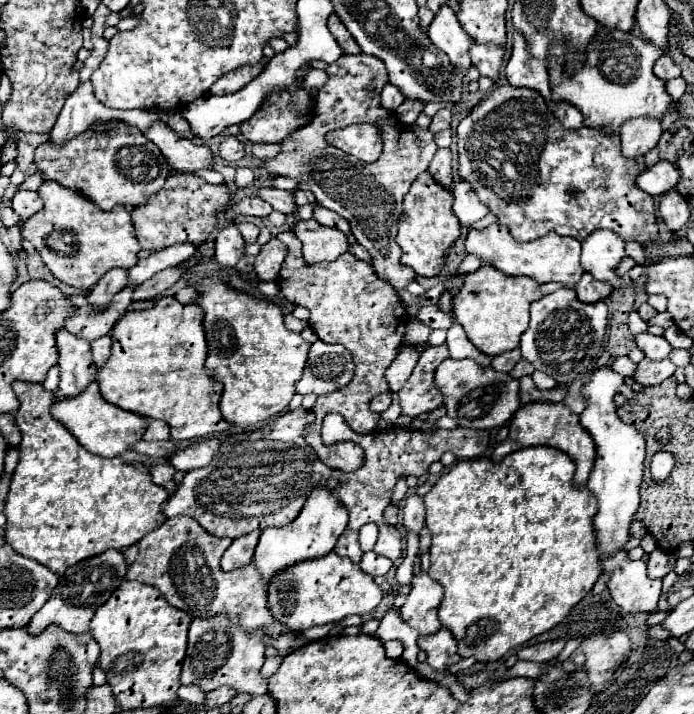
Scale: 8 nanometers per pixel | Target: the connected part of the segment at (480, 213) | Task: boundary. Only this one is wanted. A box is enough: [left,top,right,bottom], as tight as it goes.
[451,181,489,227]

